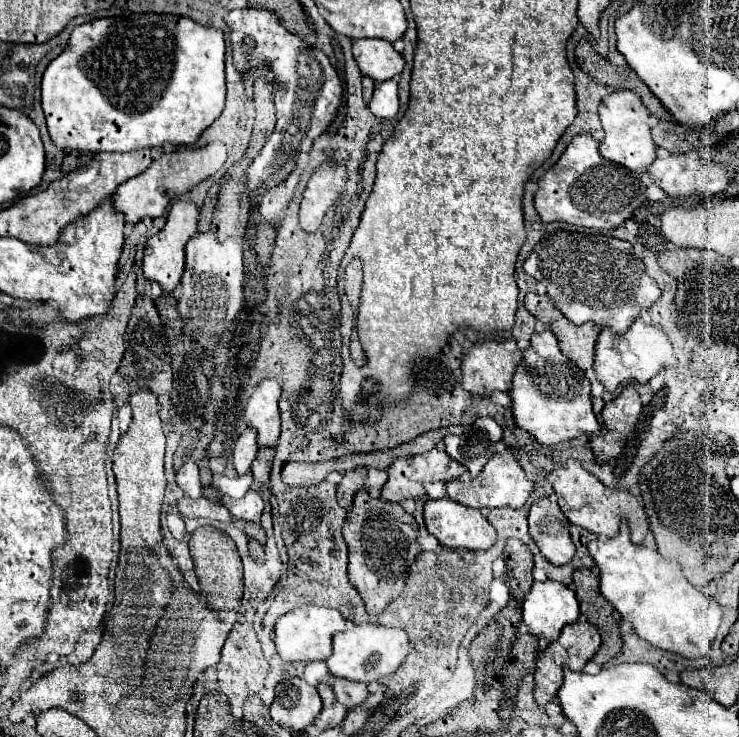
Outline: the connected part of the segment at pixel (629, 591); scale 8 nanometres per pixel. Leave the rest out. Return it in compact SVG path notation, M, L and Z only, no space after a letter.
M623 520L621 530L619 530L619 534L617 534L615 538L589 542L589 546L587 546L587 548L589 548L589 554L595 558L595 562L597 562L599 570L601 570L601 594L603 594L603 596L605 596L605 598L613 604L613 608L615 608L615 610L617 610L617 612L619 612L625 620L629 620L629 622L633 624L633 630L639 634L639 638L647 640L651 646L655 646L655 648L659 648L659 650L667 650L667 652L679 654L679 656L683 656L683 658L699 658L699 656L707 656L707 654L709 654L711 642L715 640L717 628L719 628L719 624L721 624L721 606L719 606L713 598L705 598L701 590L697 590L693 584L689 584L689 582L687 582L687 578L681 574L681 568L679 568L675 562L669 562L669 560L661 558L661 556L657 554L657 550L647 550L645 546L635 546L635 544L629 540L629 526L625 524L625 520Z

